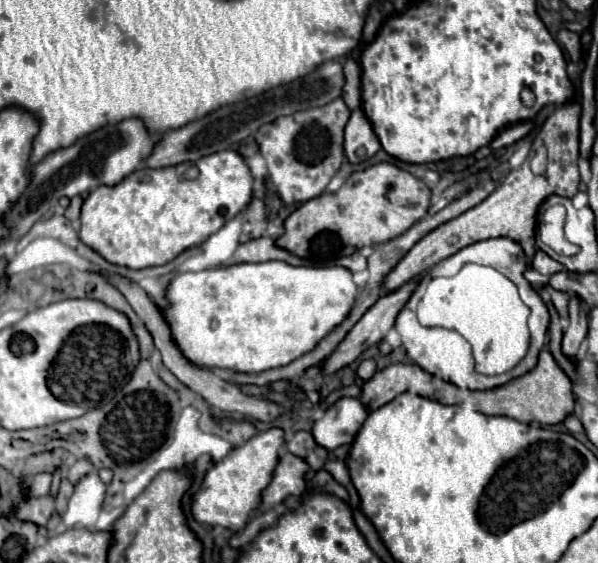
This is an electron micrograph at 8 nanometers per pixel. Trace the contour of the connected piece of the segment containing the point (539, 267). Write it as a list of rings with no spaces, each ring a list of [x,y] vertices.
[[[537,250],[535,258],[533,258],[533,268],[545,276],[551,276],[555,272],[561,272],[565,266],[559,264],[557,260],[553,260],[551,256],[547,256],[543,250]]]

